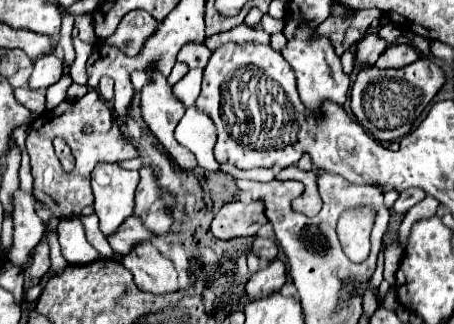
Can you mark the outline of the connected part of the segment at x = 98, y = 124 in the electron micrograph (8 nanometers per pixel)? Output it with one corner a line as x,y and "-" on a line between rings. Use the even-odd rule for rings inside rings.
89,89
89,93
77,101
63,101
53,111
41,115
33,125
29,127
27,135
27,153
31,157
31,173
35,179
33,195
37,201
43,201
55,217
71,217
79,215
83,207
93,203
93,193
89,187
89,175
95,169
99,161
125,161
139,157
137,147
127,141
119,129
119,123
113,117
113,111
109,105
101,99
97,89
-
93,125
93,133
85,135
83,127
-
63,137
69,147
73,149
73,155
77,159
77,165
73,171
65,171
53,151
53,139

